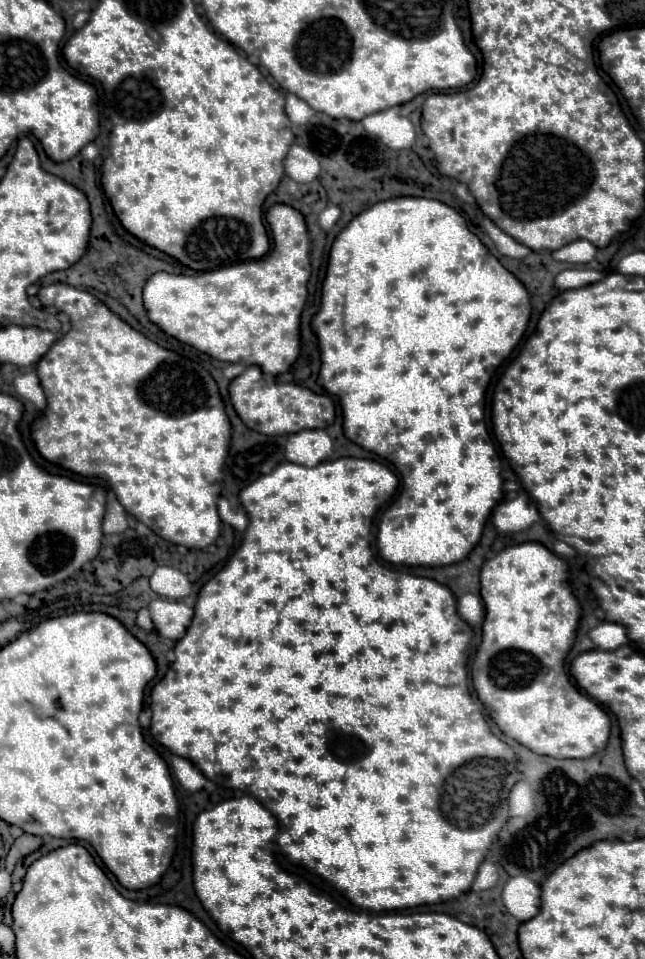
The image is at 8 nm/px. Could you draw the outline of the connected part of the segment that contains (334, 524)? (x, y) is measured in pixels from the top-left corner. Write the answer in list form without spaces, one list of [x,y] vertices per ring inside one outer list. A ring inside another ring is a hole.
[[[342,457],[342,459],[336,459],[336,461],[322,461],[320,465],[316,467],[304,467],[304,465],[296,465],[296,463],[280,463],[278,467],[274,467],[272,473],[268,475],[262,475],[260,479],[256,479],[254,483],[250,483],[246,489],[240,491],[240,503],[248,515],[248,527],[244,531],[244,539],[242,539],[242,545],[240,549],[228,559],[226,567],[214,575],[198,593],[198,599],[196,599],[196,607],[194,607],[194,619],[192,619],[192,625],[188,627],[186,635],[176,643],[174,647],[174,655],[176,655],[176,661],[168,667],[166,675],[162,677],[162,681],[158,681],[158,685],[152,687],[152,693],[150,693],[150,709],[152,709],[152,719],[150,719],[150,733],[154,737],[156,743],[164,745],[166,749],[170,749],[170,753],[178,755],[178,757],[184,757],[188,761],[192,761],[206,779],[210,779],[212,783],[216,785],[222,785],[222,787],[228,787],[228,789],[236,789],[236,791],[242,791],[246,795],[252,795],[258,803],[262,803],[278,821],[279,833],[277,834],[277,844],[280,847],[280,853],[296,863],[296,865],[302,865],[306,867],[310,873],[318,875],[320,879],[324,879],[330,887],[334,887],[342,897],[346,897],[352,905],[360,907],[360,909],[366,909],[366,911],[374,911],[374,913],[380,913],[380,911],[399,911],[402,909],[408,909],[408,907],[418,907],[418,905],[430,905],[430,903],[442,903],[442,901],[448,901],[448,899],[454,899],[458,895],[462,895],[464,891],[470,889],[472,881],[474,881],[474,875],[478,871],[478,865],[482,863],[484,855],[488,853],[496,833],[502,829],[502,825],[506,823],[508,819],[508,803],[506,803],[506,797],[508,797],[508,791],[512,789],[512,785],[518,781],[518,771],[516,771],[516,755],[514,751],[502,743],[488,727],[488,721],[484,717],[484,709],[478,701],[474,701],[474,697],[470,695],[470,689],[468,689],[468,677],[466,677],[466,655],[468,655],[468,643],[470,643],[470,637],[472,637],[472,627],[462,621],[456,613],[456,599],[454,595],[450,593],[448,587],[440,585],[438,581],[432,581],[432,579],[424,579],[424,577],[414,577],[414,575],[406,575],[406,573],[400,573],[400,571],[392,571],[388,567],[384,567],[376,555],[372,555],[372,549],[370,549],[370,527],[372,527],[372,517],[376,513],[376,509],[394,495],[398,487],[398,477],[382,463],[378,461],[370,461],[370,459],[356,459],[356,457]]]

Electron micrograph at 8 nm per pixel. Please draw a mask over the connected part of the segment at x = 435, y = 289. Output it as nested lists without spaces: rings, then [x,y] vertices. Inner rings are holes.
[[[398,197],[398,199],[380,201],[370,209],[358,213],[332,243],[326,279],[322,283],[322,307],[312,319],[312,329],[318,339],[320,361],[322,361],[318,373],[318,385],[340,401],[344,415],[342,421],[344,435],[362,449],[378,453],[390,463],[396,463],[394,467],[400,473],[400,491],[392,499],[388,509],[384,509],[378,525],[378,537],[376,537],[378,553],[384,561],[394,565],[412,565],[412,567],[452,565],[462,561],[480,539],[484,523],[488,521],[494,505],[502,499],[500,457],[496,445],[488,435],[484,423],[484,411],[482,411],[484,391],[492,371],[510,355],[510,351],[522,339],[528,319],[530,319],[530,297],[524,285],[520,285],[520,281],[508,269],[504,269],[494,255],[490,255],[490,251],[482,245],[482,241],[468,231],[466,221],[458,211],[436,199]]]

